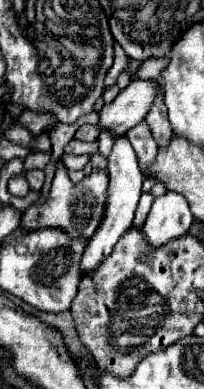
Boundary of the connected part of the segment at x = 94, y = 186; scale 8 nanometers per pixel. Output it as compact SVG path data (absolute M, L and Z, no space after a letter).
M58 167L48 195L40 195L40 199L28 207L28 211L22 215L20 229L26 233L40 229L60 229L70 239L90 241L94 231L100 227L104 219L104 209L108 201L108 183L110 183L110 175L102 169L92 169L92 173L84 177L80 183L72 183L66 175L66 169Z

